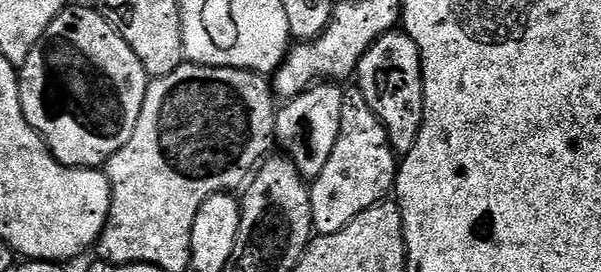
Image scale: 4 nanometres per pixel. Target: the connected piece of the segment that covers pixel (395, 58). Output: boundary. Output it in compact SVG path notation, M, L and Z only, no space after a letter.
M403 31L383 33L366 55L362 55L354 81L366 103L370 103L370 111L374 111L382 127L386 127L392 150L398 155L409 153L414 143L418 143L418 131L422 131L424 118L424 68L414 39Z

